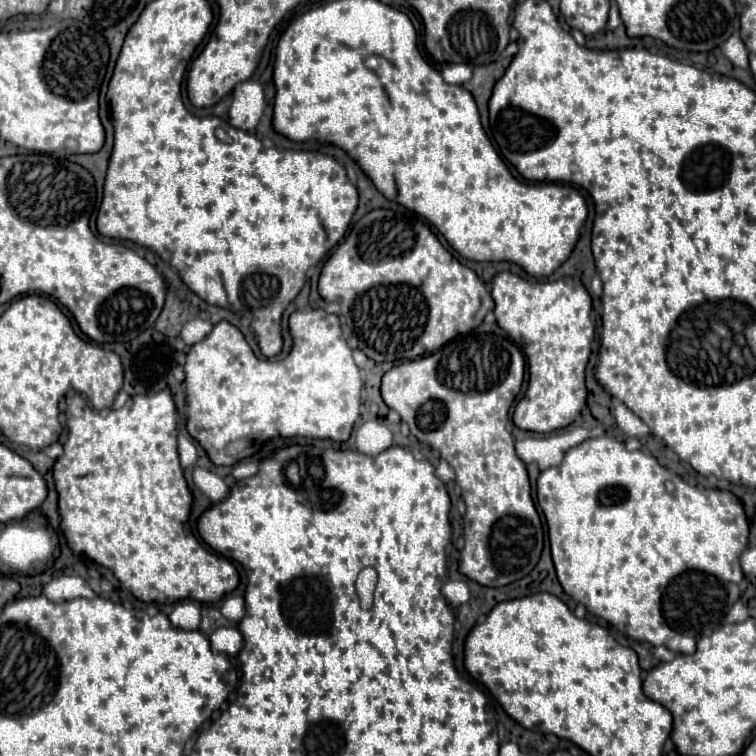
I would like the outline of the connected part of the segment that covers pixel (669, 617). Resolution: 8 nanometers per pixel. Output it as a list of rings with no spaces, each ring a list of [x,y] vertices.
[[[591,413],[581,415],[574,423],[582,426],[588,431],[592,431],[593,436],[588,437],[584,443],[572,447],[566,451],[564,461],[558,467],[546,469],[540,473],[536,485],[536,497],[538,497],[538,505],[544,511],[546,523],[548,523],[548,539],[550,539],[550,547],[552,547],[552,559],[554,559],[554,567],[558,573],[558,581],[562,585],[562,589],[578,603],[582,603],[590,613],[606,619],[608,623],[616,625],[620,631],[624,631],[626,635],[630,635],[636,641],[648,641],[652,645],[664,645],[674,653],[694,653],[694,645],[698,641],[698,637],[702,635],[710,635],[714,629],[718,629],[726,617],[726,613],[730,611],[730,607],[738,601],[740,597],[740,587],[738,583],[744,579],[742,567],[740,567],[740,553],[748,545],[748,519],[742,509],[742,503],[738,501],[738,497],[734,497],[730,491],[720,491],[720,489],[698,489],[697,479],[690,480],[691,485],[685,483],[684,477],[690,472],[690,465],[681,461],[673,462],[670,460],[670,447],[666,447],[664,439],[658,439],[650,433],[646,437],[640,437],[640,449],[630,451],[624,447],[624,439],[628,435],[622,433],[622,429],[616,425],[616,417],[614,427],[605,430],[605,434],[598,436],[595,428],[599,428],[599,423]]]

